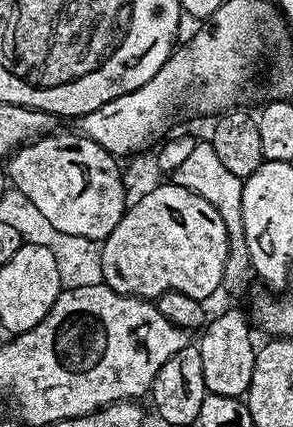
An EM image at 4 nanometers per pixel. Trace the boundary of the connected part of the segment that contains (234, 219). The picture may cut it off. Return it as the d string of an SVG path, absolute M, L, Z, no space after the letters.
M198 143L195 144L192 155L188 155L188 159L184 159L184 163L180 163L180 167L176 167L172 181L173 184L200 195L200 199L208 199L208 203L212 203L212 207L216 207L216 211L220 211L220 219L224 219L224 227L228 227L230 236L230 257L226 261L227 271L226 276L222 279L221 292L227 293L230 297L244 296L250 289L250 280L253 282L256 274L252 267L248 243L244 239L243 178L232 175L232 171L228 171L228 167L224 167L224 163L220 160L220 155L216 155L213 145Z

